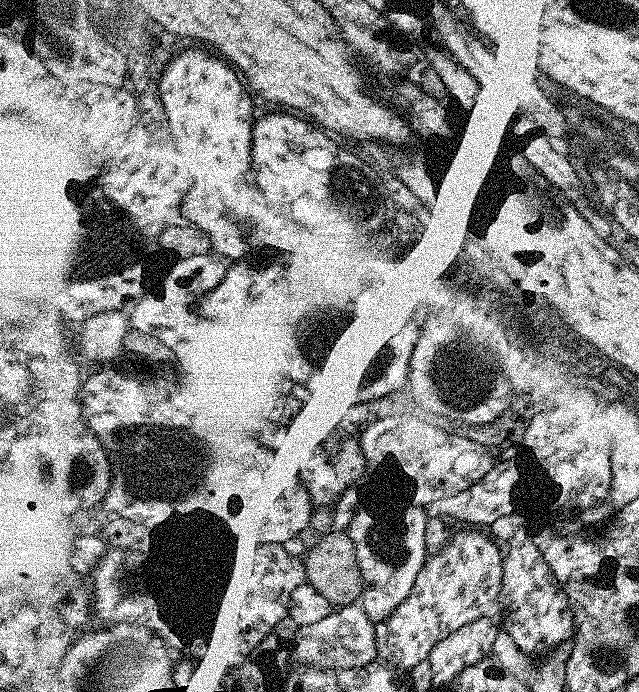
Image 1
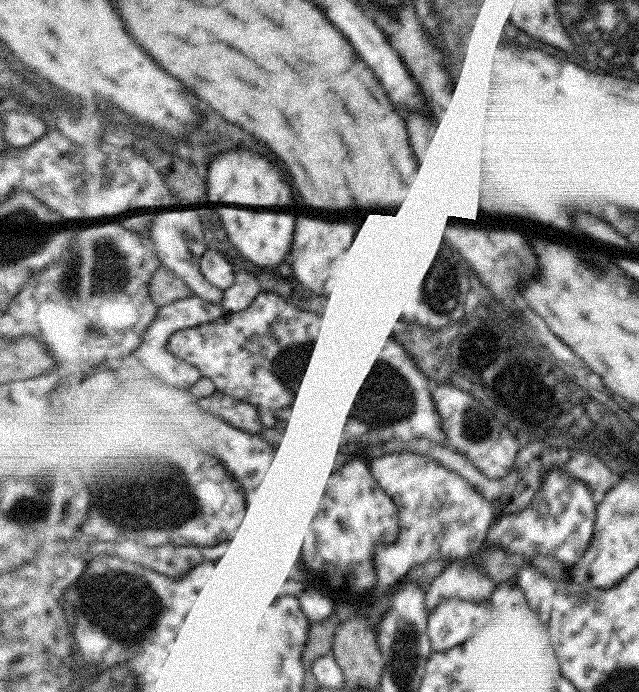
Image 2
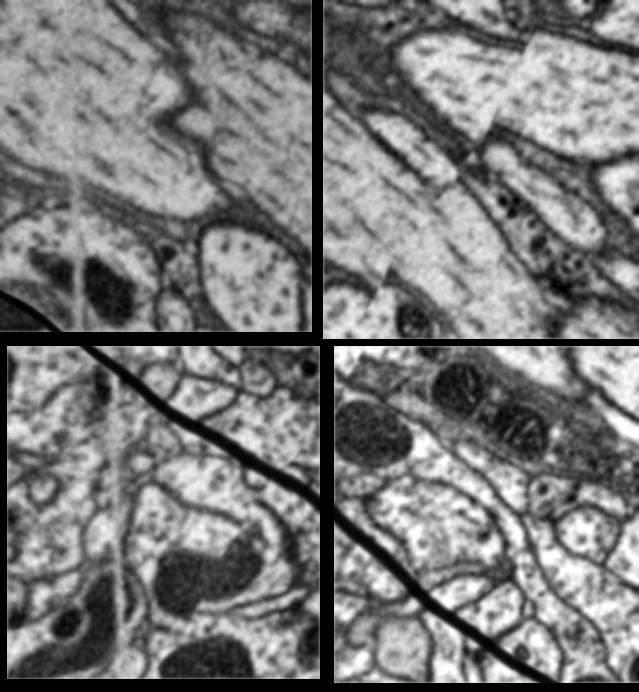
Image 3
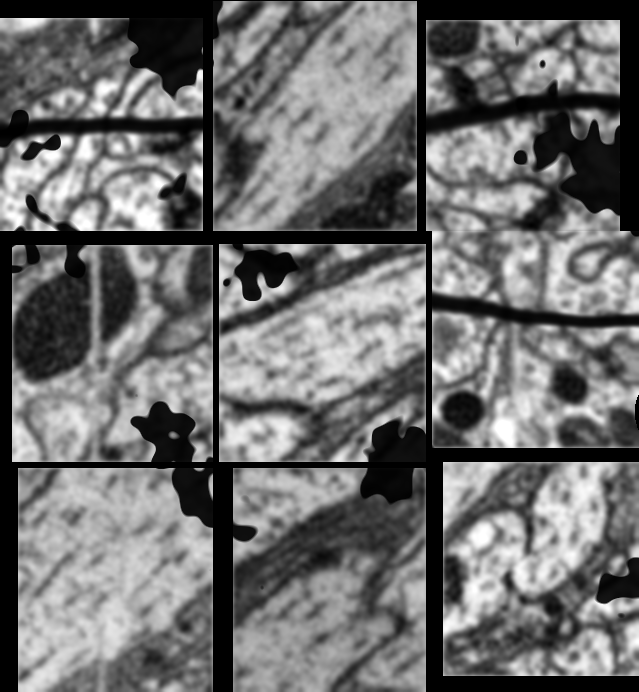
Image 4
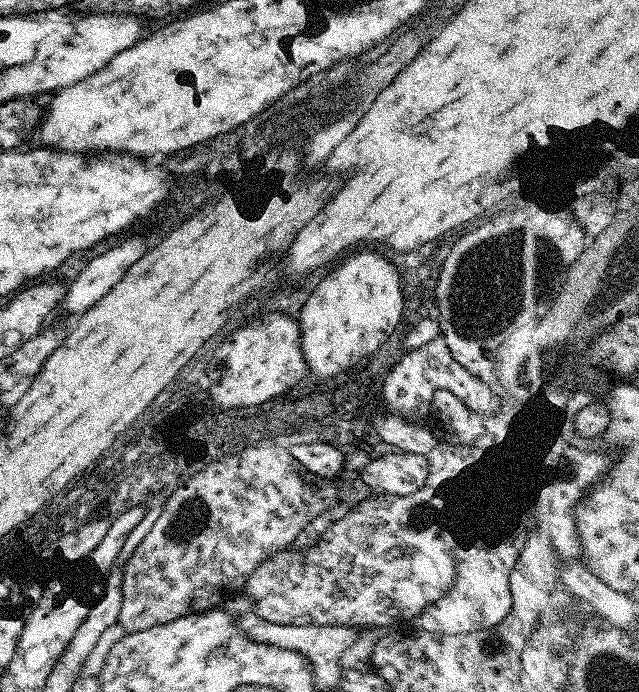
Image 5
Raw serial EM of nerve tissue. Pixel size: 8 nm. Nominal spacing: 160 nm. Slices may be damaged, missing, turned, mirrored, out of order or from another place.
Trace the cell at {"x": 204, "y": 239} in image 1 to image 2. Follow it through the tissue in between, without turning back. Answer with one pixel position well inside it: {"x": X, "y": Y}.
{"x": 169, "y": 287}

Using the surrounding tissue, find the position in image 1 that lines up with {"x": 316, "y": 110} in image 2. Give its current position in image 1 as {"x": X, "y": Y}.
{"x": 261, "y": 31}

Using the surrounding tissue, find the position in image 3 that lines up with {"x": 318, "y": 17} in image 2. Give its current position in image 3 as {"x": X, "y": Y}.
{"x": 284, "y": 65}

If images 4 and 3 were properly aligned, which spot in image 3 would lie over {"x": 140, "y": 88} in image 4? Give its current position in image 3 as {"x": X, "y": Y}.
{"x": 481, "y": 492}

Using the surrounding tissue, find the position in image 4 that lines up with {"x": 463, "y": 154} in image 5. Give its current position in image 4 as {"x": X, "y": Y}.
{"x": 47, "y": 629}

